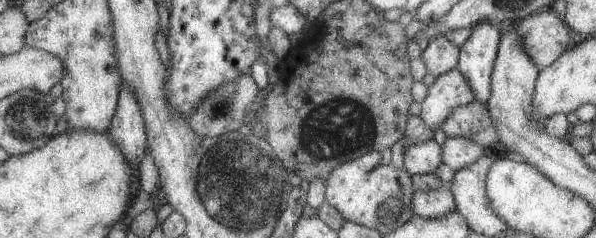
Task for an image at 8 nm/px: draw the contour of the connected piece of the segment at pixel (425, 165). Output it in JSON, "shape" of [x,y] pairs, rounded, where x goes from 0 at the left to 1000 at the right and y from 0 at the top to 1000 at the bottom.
{"shape":[[[727,584],[676,630],[676,710],[690,739],[730,727],[740,685],[740,622]]]}

